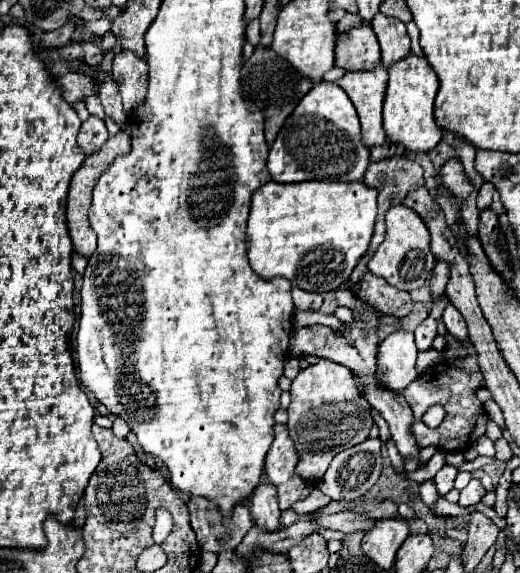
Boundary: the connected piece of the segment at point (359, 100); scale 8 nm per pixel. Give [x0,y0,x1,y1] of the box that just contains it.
[338,67,388,147]

